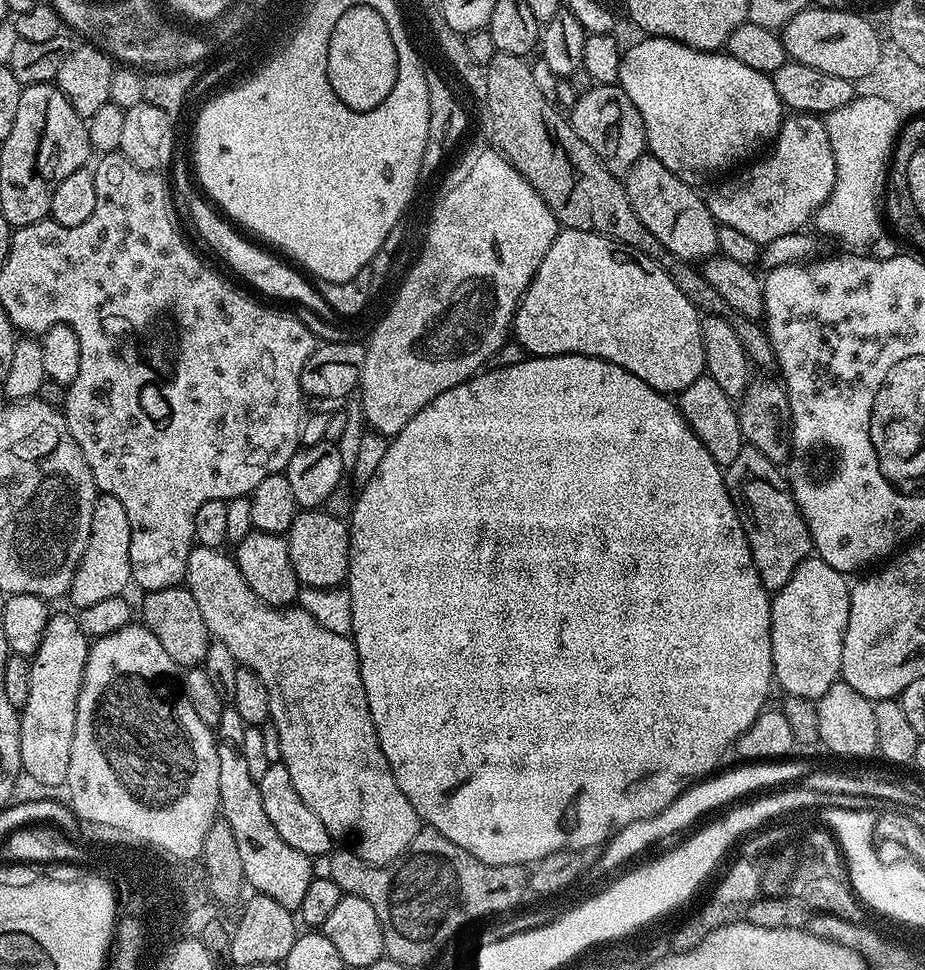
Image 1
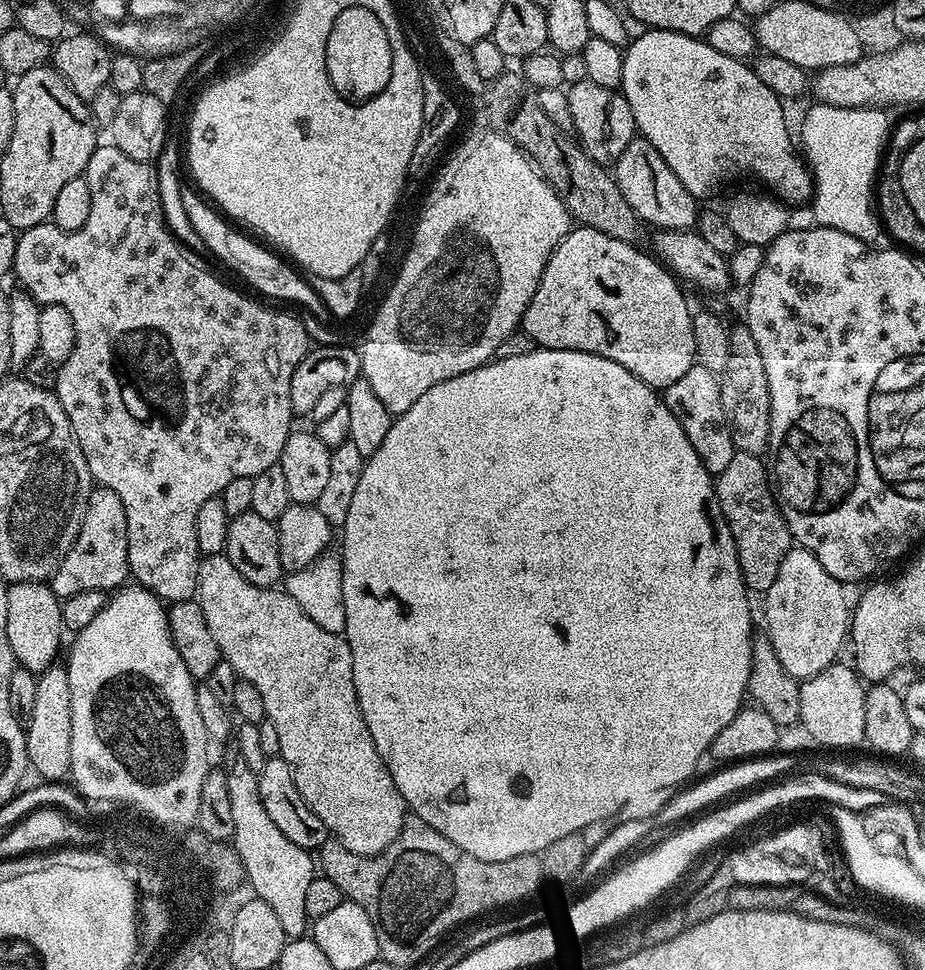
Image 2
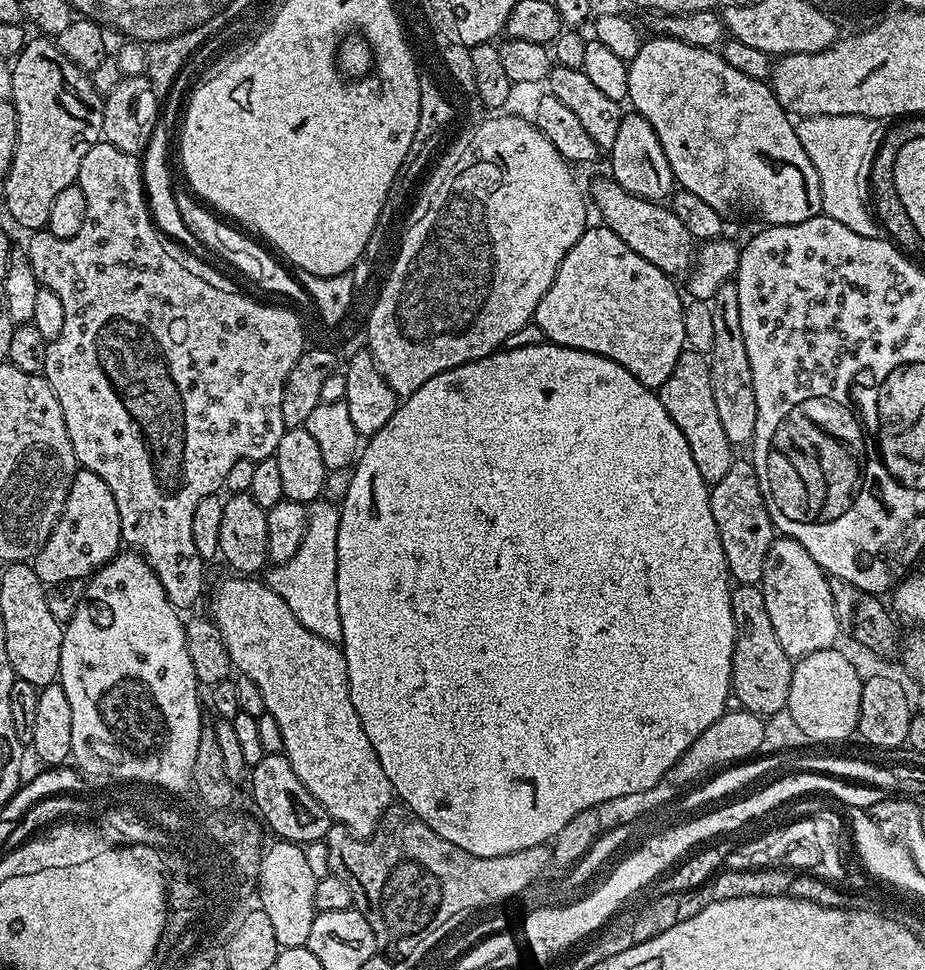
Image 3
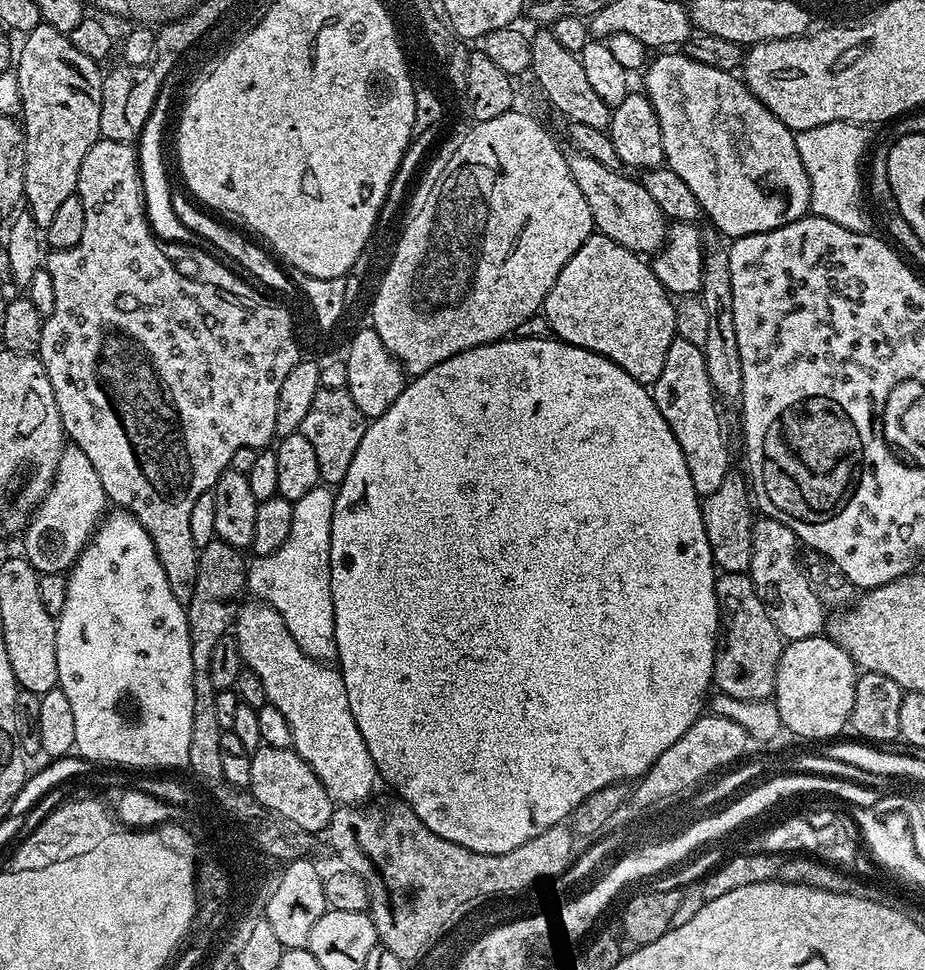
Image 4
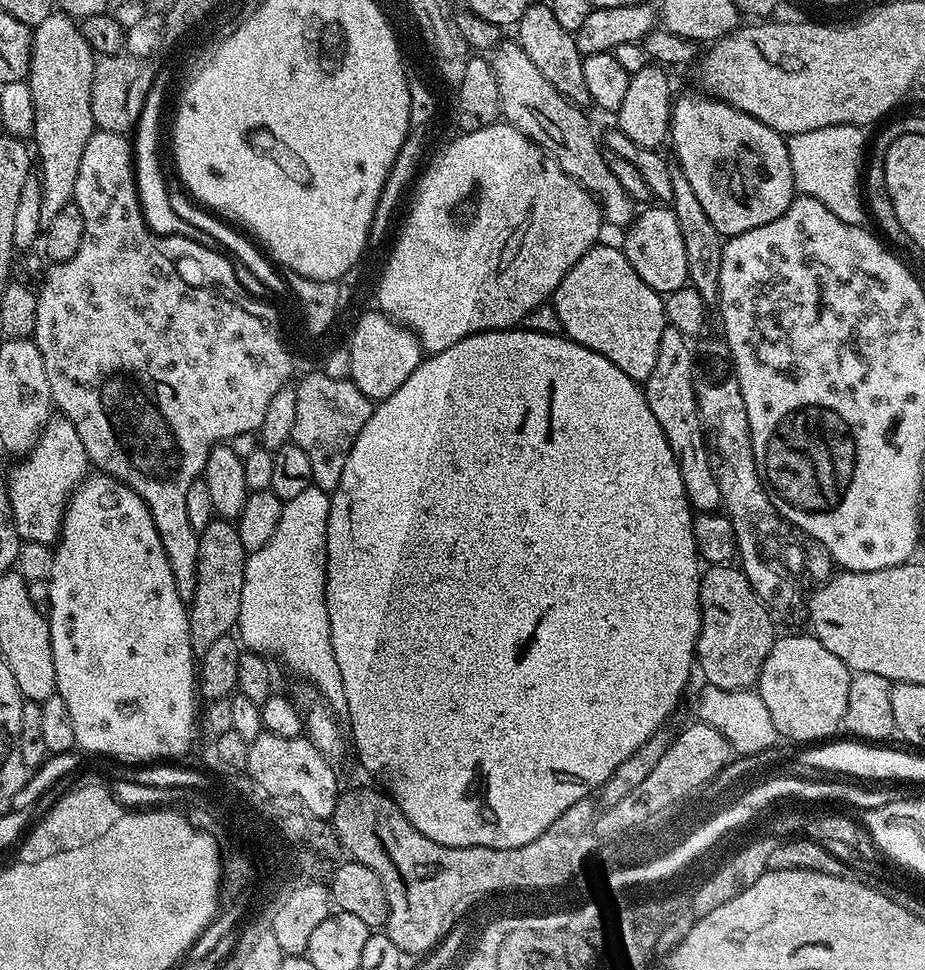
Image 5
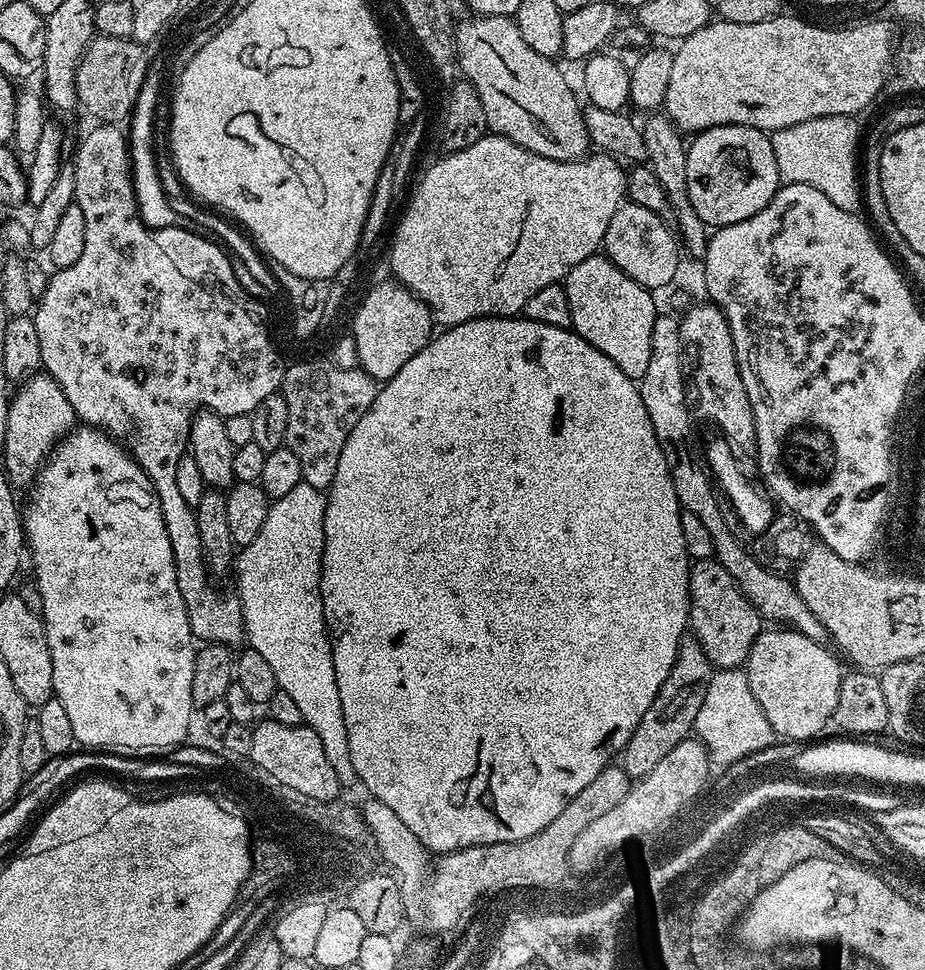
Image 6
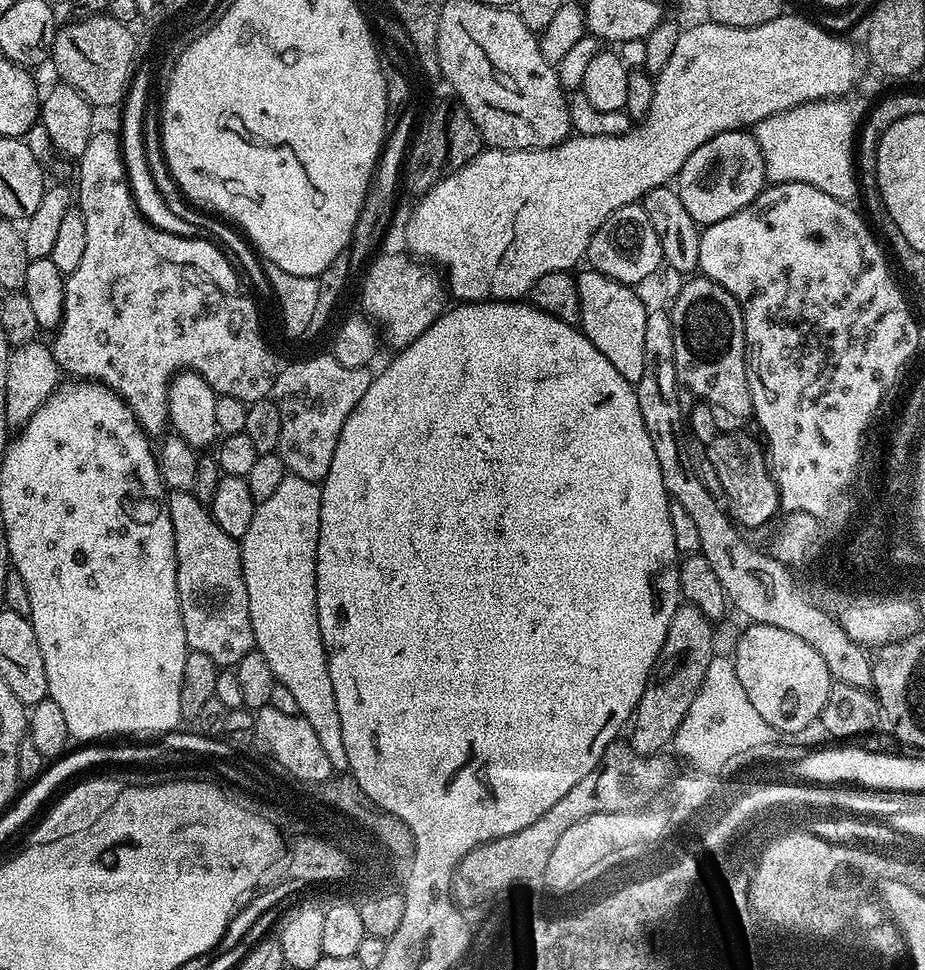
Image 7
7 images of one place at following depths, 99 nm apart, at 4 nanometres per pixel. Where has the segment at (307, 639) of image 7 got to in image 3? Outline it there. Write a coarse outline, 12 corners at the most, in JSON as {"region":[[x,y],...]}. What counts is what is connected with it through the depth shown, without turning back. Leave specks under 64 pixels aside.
{"region":[[328,498],[311,505],[302,546],[266,583],[294,618],[342,641],[338,522]]}

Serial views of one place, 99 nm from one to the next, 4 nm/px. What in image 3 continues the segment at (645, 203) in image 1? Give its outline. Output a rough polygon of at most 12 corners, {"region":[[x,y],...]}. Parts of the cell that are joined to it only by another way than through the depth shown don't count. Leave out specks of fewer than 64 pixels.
{"region":[[621,115],[610,149],[611,179],[664,202],[674,191],[654,126]]}

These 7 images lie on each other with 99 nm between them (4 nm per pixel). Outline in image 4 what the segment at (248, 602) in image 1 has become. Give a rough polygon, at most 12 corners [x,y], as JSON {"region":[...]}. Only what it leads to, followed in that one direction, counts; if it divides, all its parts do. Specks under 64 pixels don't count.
{"region":[[241,603],[244,666],[340,806],[378,773],[339,667],[307,656],[269,604]]}

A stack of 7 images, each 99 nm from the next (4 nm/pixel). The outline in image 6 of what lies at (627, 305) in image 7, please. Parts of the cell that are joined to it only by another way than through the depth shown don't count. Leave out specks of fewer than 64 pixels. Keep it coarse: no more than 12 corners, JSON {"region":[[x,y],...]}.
{"region":[[603,254],[562,283],[572,331],[638,382],[655,295]]}

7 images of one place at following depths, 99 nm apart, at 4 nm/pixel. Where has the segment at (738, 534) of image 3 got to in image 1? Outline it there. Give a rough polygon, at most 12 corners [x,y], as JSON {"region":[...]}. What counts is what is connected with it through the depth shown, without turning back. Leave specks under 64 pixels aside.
{"region":[[745,446],[724,481],[775,594],[813,555],[785,473]]}

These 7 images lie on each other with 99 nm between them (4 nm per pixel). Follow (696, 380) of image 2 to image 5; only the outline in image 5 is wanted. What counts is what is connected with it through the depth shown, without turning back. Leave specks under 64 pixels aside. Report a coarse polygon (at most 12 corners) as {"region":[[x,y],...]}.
{"region":[[662,330],[642,387],[689,504],[722,504],[689,337]]}

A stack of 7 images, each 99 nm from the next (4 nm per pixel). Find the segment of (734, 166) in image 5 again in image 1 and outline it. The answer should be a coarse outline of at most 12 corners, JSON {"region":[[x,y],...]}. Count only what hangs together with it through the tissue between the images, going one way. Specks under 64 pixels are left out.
{"region":[[645,35],[618,83],[679,180],[775,141],[769,73]]}

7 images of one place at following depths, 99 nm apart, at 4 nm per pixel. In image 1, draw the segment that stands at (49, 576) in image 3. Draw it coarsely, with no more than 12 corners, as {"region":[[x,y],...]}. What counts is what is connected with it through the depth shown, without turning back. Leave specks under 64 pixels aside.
{"region":[[97,495],[90,542],[66,600],[76,610],[124,596],[130,518]]}

